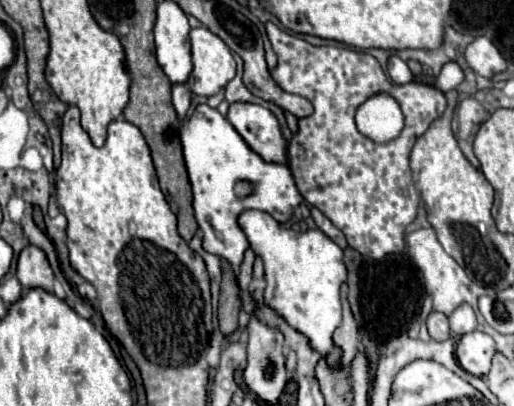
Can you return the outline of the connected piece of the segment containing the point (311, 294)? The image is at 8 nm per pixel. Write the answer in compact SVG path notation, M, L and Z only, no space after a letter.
M248 210L240 214L238 218L242 230L246 232L250 240L250 248L264 260L264 270L266 270L266 290L264 298L266 302L282 314L288 324L292 324L296 330L300 330L304 336L310 338L310 344L314 350L320 352L322 358L328 360L328 364L336 366L340 350L332 344L332 332L340 326L340 286L346 282L346 266L342 264L342 248L334 244L322 230L306 230L306 232L296 232L290 228L282 228L270 214L258 212L258 210Z

